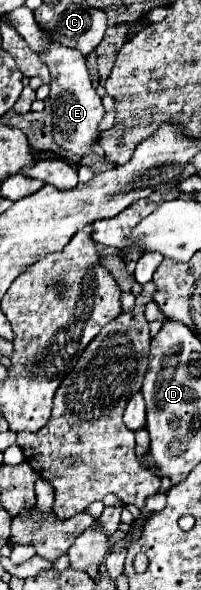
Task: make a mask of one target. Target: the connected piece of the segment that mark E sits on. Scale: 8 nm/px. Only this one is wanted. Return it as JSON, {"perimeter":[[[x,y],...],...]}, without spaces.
{"perimeter":[[[41,27],[41,29],[45,31],[45,35],[49,39],[47,49],[41,51],[39,57],[49,67],[49,73],[51,73],[49,101],[51,101],[51,111],[55,111],[55,115],[53,115],[55,143],[73,155],[85,157],[85,155],[93,153],[93,143],[99,137],[97,125],[105,115],[105,109],[101,105],[101,97],[97,95],[97,91],[91,85],[85,57],[77,49],[69,49],[69,47],[63,47],[61,43],[55,43],[51,39],[51,33],[45,27]]]}

